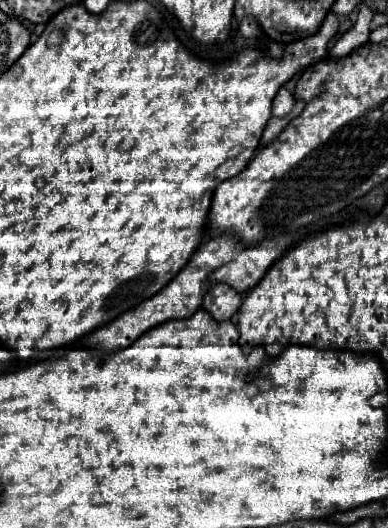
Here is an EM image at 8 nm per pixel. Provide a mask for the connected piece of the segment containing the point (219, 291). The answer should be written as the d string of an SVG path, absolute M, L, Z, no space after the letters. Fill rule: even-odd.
M223 283L211 287L203 301L203 309L207 309L215 321L229 321L239 309L239 305L241 295L233 287Z

